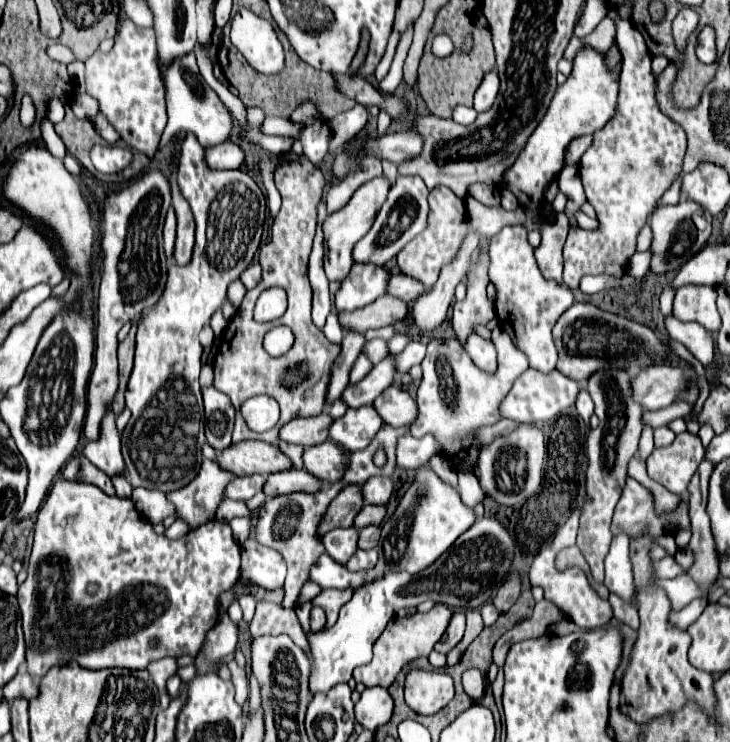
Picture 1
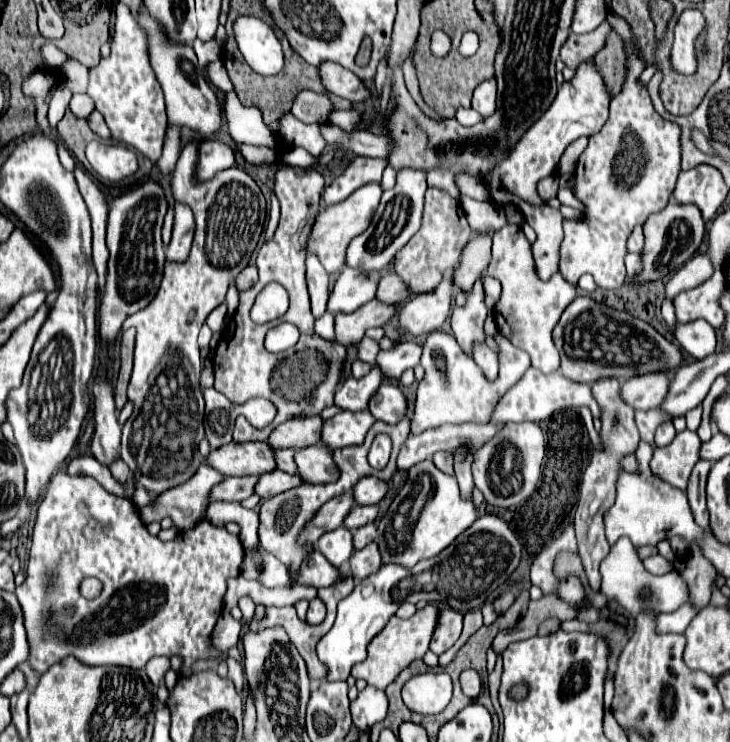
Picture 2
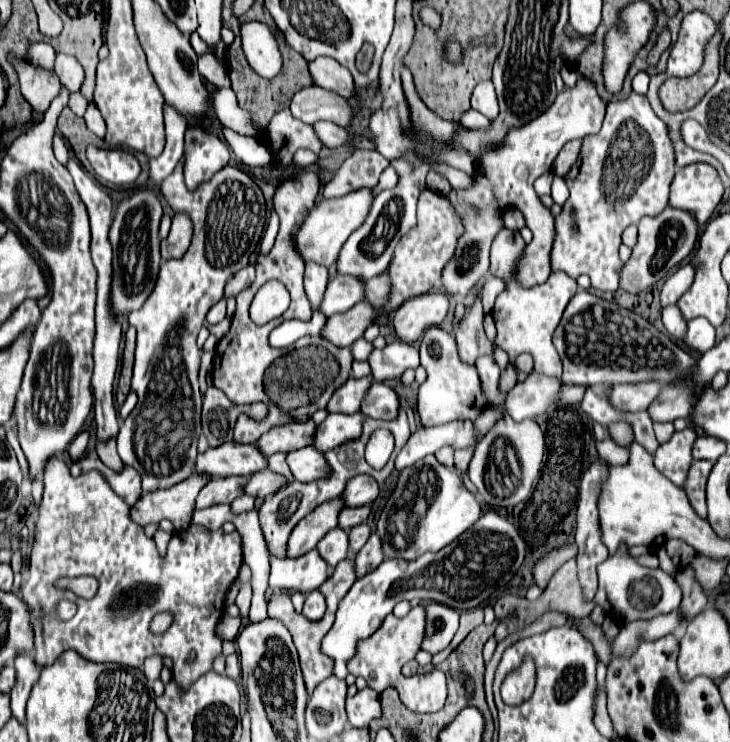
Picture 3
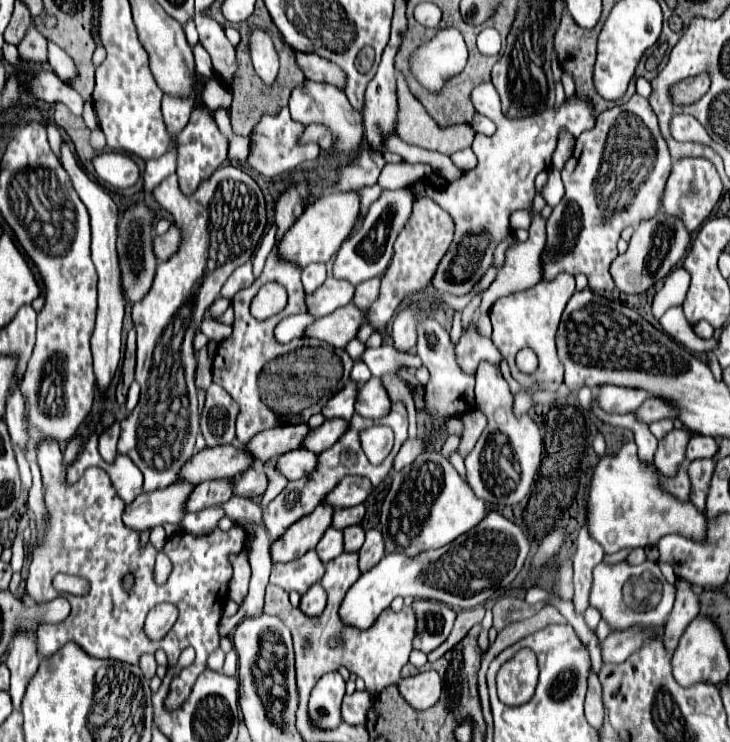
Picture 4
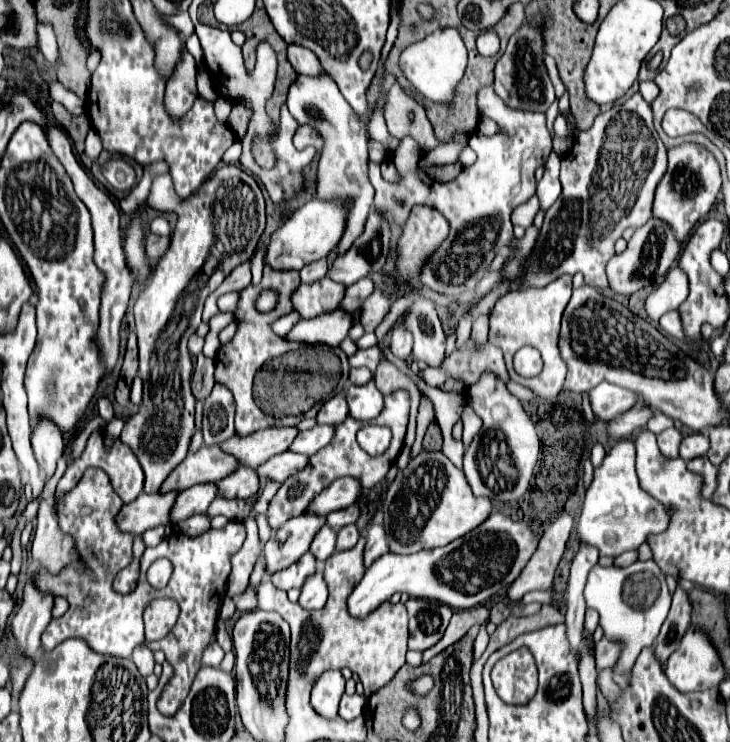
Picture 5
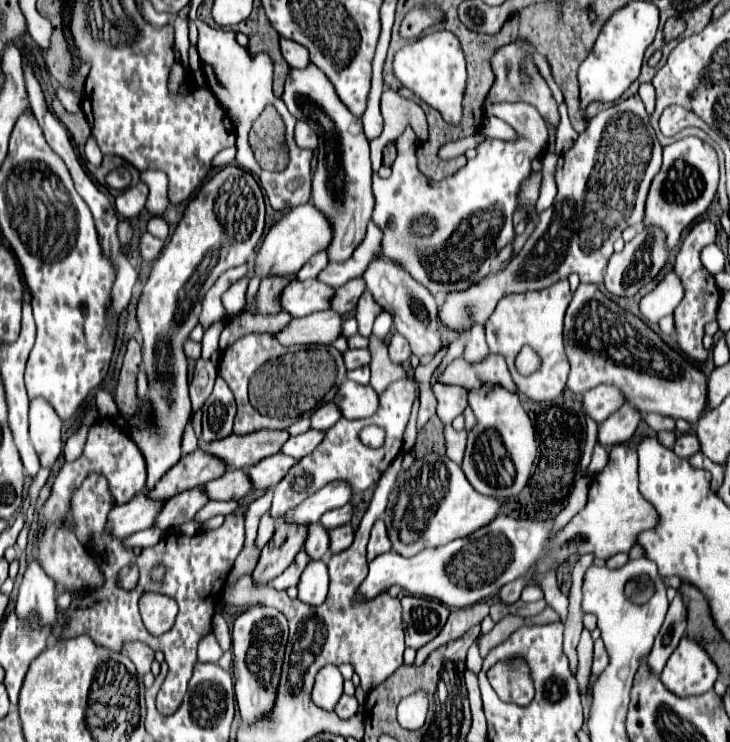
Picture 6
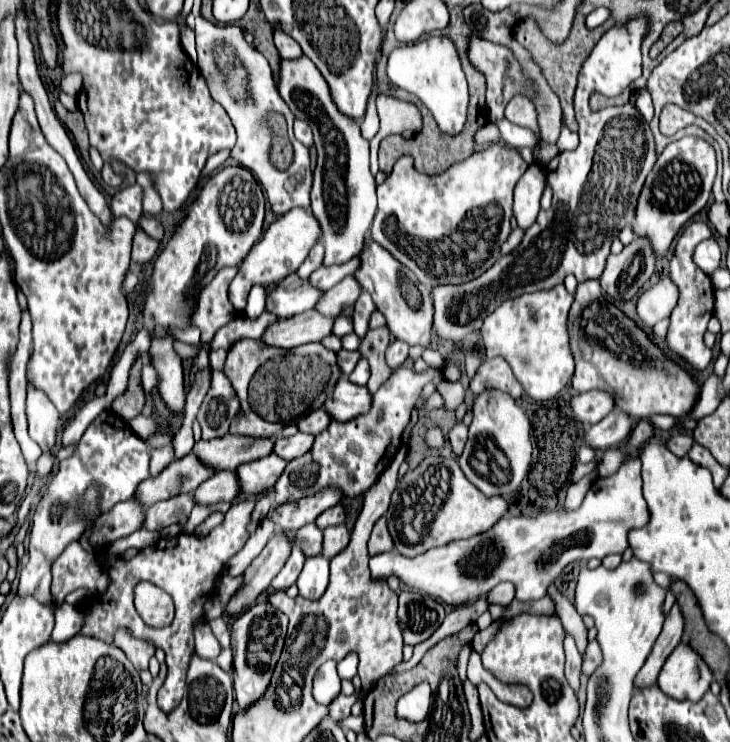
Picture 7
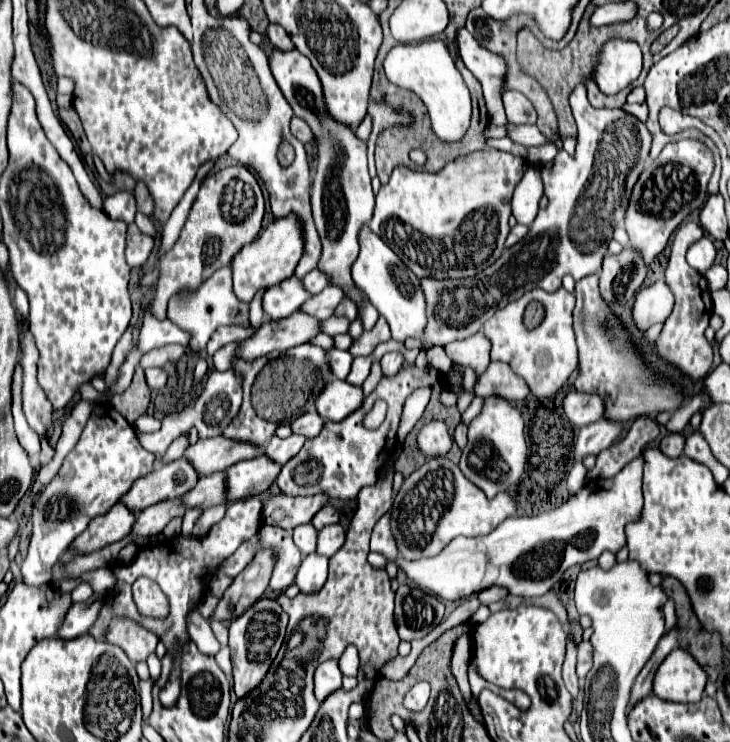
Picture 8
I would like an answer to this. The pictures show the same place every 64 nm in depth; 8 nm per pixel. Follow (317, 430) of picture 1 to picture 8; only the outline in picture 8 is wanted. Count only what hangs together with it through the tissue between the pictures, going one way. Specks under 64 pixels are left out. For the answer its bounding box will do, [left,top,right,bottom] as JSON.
[184,436,264,476]

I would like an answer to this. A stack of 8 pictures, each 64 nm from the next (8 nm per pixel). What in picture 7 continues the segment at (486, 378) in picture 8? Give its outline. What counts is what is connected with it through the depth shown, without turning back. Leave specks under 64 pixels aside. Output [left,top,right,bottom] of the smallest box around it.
[470,358,522,398]

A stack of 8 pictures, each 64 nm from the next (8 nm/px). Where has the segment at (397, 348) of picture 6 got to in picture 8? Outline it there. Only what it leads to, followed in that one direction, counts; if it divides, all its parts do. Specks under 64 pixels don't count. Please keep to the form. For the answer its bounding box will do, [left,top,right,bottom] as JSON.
[380,352,404,376]

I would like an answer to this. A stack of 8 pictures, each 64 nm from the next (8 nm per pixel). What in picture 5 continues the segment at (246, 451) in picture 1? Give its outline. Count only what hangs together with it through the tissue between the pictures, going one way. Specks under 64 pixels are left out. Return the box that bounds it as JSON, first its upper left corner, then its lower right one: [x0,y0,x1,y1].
[162,446,240,490]

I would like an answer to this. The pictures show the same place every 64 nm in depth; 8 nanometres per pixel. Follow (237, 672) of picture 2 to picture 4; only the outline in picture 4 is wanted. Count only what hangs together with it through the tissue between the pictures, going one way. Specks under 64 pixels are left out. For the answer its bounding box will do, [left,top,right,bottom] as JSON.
[224,650,238,676]

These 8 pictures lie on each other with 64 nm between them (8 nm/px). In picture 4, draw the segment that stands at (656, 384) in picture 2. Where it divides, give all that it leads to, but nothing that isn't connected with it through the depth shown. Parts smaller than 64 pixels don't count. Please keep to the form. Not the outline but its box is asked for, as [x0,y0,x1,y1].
[598,384,650,414]

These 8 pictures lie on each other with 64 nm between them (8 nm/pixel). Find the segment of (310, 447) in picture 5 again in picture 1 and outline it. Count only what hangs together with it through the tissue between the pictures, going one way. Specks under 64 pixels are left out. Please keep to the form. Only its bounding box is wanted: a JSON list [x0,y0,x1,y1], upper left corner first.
[330,404,384,450]

